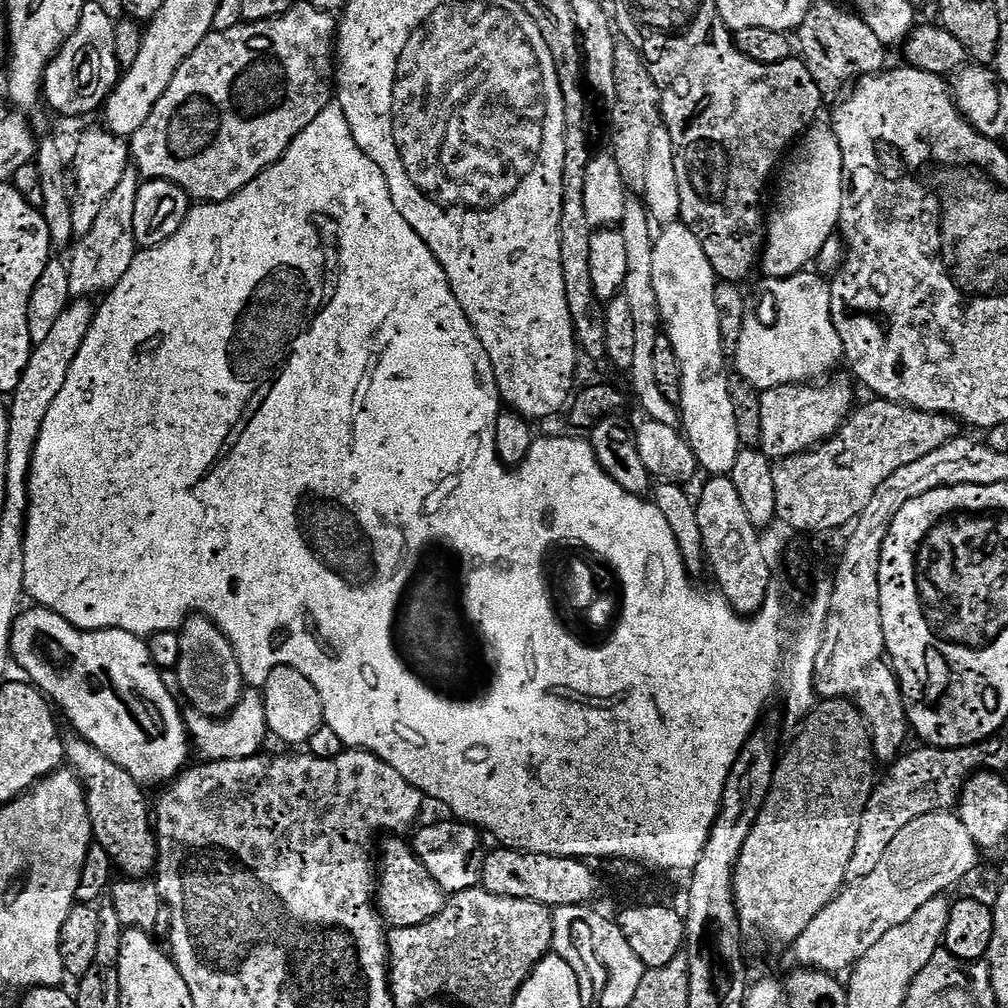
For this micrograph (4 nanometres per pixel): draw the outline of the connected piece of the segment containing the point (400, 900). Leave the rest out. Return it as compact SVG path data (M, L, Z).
M384 838L378 844L378 911L385 925L392 928L422 926L443 910L446 893L430 878L430 870L418 857L416 849L404 838Z

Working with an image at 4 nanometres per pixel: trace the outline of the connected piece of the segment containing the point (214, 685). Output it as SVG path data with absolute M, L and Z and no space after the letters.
M199 614L189 615L178 633L180 641L174 675L178 692L180 687L179 695L188 699L187 707L193 712L201 712L212 719L227 717L244 693L240 667L231 644L208 617Z

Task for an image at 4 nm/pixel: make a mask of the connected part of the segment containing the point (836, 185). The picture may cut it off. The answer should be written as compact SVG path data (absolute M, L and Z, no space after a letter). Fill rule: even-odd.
M820 123L811 124L791 149L790 159L783 165L784 173L783 168L779 173L780 189L772 212L770 208L766 216L762 268L764 264L765 277L773 280L785 280L805 271L811 265L808 263L819 257L822 246L837 235L840 226L844 193L842 150L831 123Z

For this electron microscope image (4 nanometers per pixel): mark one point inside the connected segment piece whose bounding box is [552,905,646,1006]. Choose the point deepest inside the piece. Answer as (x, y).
(572, 927)

